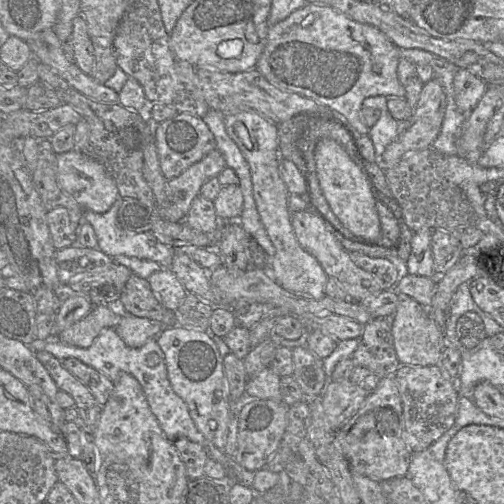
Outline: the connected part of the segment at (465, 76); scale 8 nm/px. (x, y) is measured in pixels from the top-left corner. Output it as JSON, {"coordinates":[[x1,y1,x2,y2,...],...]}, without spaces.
{"coordinates":[[459,68,453,80,453,95,457,108,464,114,471,112,484,95,487,84,467,69]]}

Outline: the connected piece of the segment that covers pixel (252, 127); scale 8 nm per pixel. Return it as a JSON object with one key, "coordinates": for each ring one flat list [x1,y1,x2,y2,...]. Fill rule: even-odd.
{"coordinates":[[251,111,225,115,227,133,237,144,250,166,254,201,260,219,275,249,273,256,269,258,269,264,265,272,268,272,282,288,288,291,314,299,323,298,325,296,325,285,329,277,318,260,301,247,293,230,292,211,289,207,291,194,279,171,280,162,283,158,279,150,278,124],[240,125,247,129,249,139,254,144,253,149,249,149,241,140,237,132]]}

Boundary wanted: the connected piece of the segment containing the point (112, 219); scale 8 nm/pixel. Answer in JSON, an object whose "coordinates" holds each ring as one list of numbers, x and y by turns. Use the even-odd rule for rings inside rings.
{"coordinates":[[120,201,105,213,83,210,83,220,89,222,96,233,97,248,108,256,126,255,159,263,170,268,176,248,160,242,151,231,129,232,120,228,117,213]]}

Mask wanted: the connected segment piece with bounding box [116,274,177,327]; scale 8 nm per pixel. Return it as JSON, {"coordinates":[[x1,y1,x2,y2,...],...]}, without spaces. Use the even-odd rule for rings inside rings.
{"coordinates":[[132,274,116,305,124,313,162,322,165,326,175,326,175,311,167,309,153,294,147,279]]}

